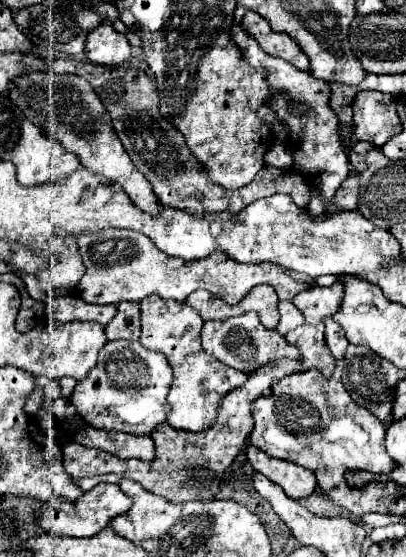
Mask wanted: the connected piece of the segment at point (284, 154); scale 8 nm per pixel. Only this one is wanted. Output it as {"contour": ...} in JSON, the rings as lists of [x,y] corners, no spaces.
{"contour":[[[284,143],[272,145],[272,149],[266,155],[266,165],[272,165],[272,167],[292,167],[292,163],[294,163],[292,155]]]}

